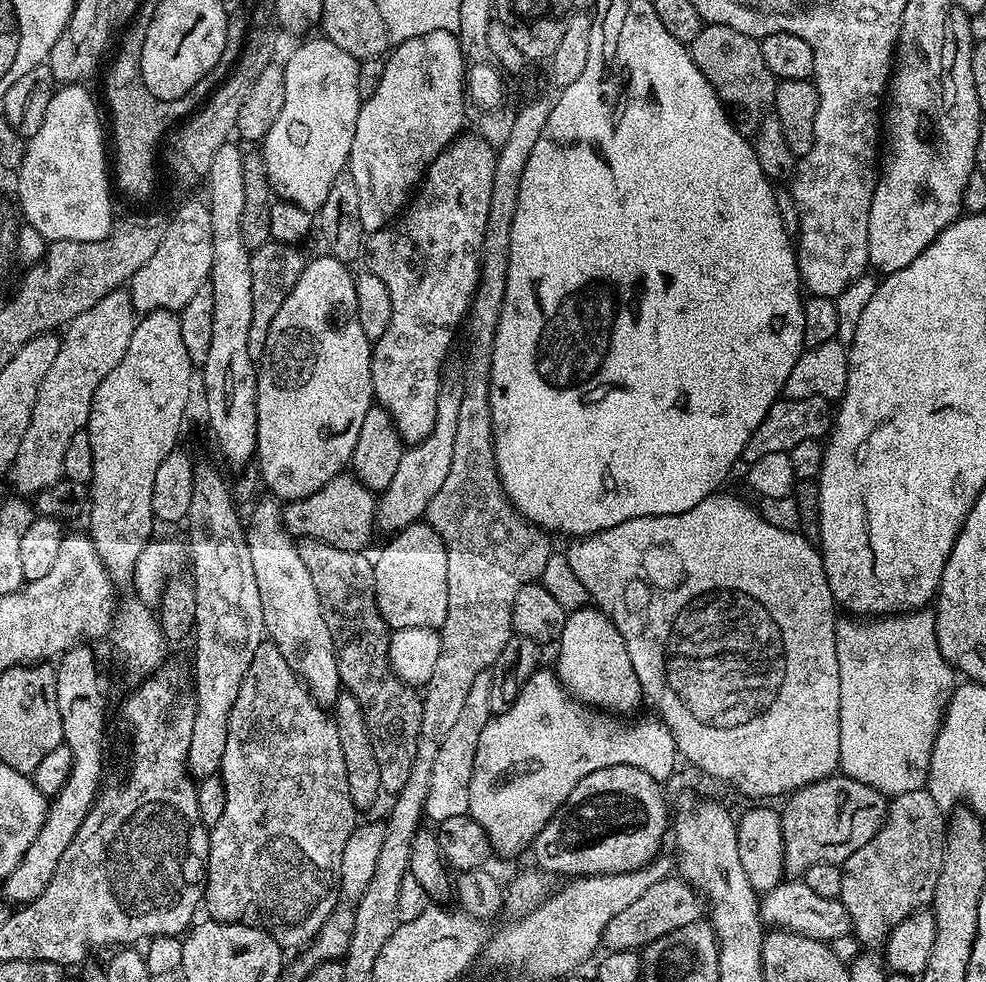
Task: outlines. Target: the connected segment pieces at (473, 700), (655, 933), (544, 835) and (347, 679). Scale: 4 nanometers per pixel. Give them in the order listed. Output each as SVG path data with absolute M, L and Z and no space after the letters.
M491 671L478 674L470 686L470 694L466 694L466 706L454 722L454 727L446 734L442 746L438 746L438 755L434 757L434 770L430 774L430 794L426 798L424 807L425 817L430 821L439 822L446 818L458 818L468 815L470 806L470 774L474 774L474 754L478 754L478 738L482 730L486 730L486 722L491 720L493 713L490 710L490 682L492 681Z
M671 876L650 886L637 901L616 914L604 930L602 944L608 952L637 951L671 930L692 925L701 919L703 912L704 902L695 888L678 876Z
M610 766L606 770L586 774L586 778L582 778L582 782L570 790L570 798L566 798L564 805L536 835L534 853L541 864L539 867L545 873L557 872L563 878L605 876L646 867L661 855L660 843L664 840L664 831L670 828L670 808L668 812L668 804L660 788L663 788L661 781L650 778L646 770L638 770L634 766Z
M299 537L296 540L296 549L298 558L302 558L306 570L310 570L310 578L314 578L314 590L318 590L322 618L326 618L326 630L330 630L330 638L334 642L338 658L338 674L343 691L354 694L354 698L358 698L358 706L362 706L362 714L366 714L370 746L374 746L374 758L378 758L380 787L385 793L400 792L406 786L406 778L410 778L414 766L416 747L422 730L424 702L415 687L403 684L397 678L388 661L390 629L378 610L378 598L374 590L376 565L369 557L367 560L364 552L338 550L338 546L330 546L330 542L322 542L318 538Z

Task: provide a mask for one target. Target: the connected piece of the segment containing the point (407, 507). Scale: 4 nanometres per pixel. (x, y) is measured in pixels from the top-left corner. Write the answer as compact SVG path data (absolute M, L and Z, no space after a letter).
M445 383L438 394L438 414L434 418L434 430L430 430L430 434L422 442L405 447L402 462L398 462L398 471L394 473L390 486L379 497L376 522L381 533L401 532L427 513L430 498L434 498L434 494L438 494L438 489L442 487L442 482L446 482L450 458L454 458L454 434L458 430L458 410L461 406L461 385Z

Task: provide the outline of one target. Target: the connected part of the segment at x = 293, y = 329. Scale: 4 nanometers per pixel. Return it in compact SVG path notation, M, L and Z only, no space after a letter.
M321 254L317 260L309 259L304 265L302 274L290 290L286 302L278 309L273 324L270 326L270 334L266 334L266 350L264 356L258 362L256 374L256 409L258 410L258 430L256 431L255 459L260 460L258 465L259 479L263 487L268 487L277 501L287 502L306 498L314 494L314 490L322 490L326 482L330 482L335 476L341 475L349 467L354 454L354 442L358 442L358 433L362 430L362 421L366 419L366 410L374 406L372 395L372 344L362 334L362 326L358 322L358 294L356 293L356 276L349 265L341 260L335 260L333 256Z

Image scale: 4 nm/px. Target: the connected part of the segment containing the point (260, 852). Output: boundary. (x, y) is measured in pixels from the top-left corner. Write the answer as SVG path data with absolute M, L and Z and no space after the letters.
M271 642L258 646L254 654L254 662L250 662L250 670L246 670L246 678L242 678L242 690L238 690L238 699L234 702L234 710L230 710L230 726L226 734L226 754L222 754L220 781L226 790L226 808L222 810L222 818L210 829L208 841L210 854L208 855L208 874L203 883L203 907L208 907L207 915L213 920L221 922L240 922L253 908L261 916L263 927L275 938L280 947L285 950L291 948L303 949L312 943L312 939L322 930L326 918L338 907L340 894L340 871L342 870L342 850L346 850L346 842L352 831L358 826L358 809L350 798L350 786L346 783L346 762L342 762L342 746L338 746L338 730L336 723L330 719L329 713L317 704L307 688L304 687L299 676L286 666L286 658Z

